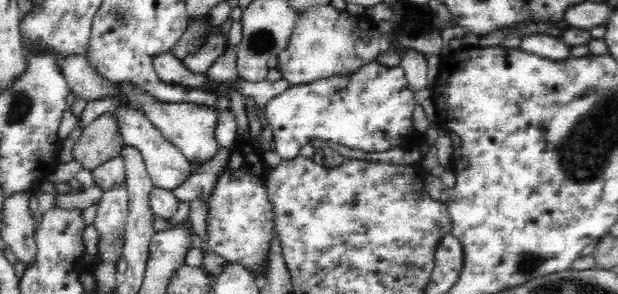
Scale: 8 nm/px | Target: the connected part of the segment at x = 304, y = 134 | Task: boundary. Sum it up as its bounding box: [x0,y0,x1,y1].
[264,61,416,160]

